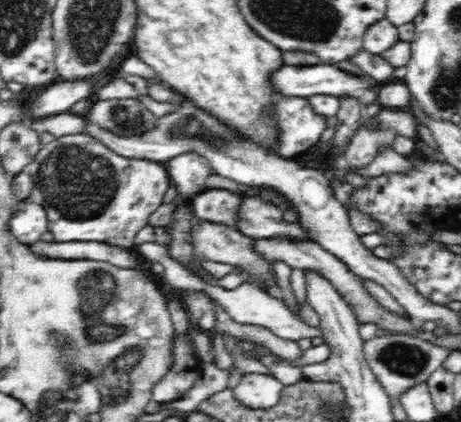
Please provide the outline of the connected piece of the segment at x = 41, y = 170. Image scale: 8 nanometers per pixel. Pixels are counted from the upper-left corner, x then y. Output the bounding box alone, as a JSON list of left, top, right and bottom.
[24,133,171,248]

